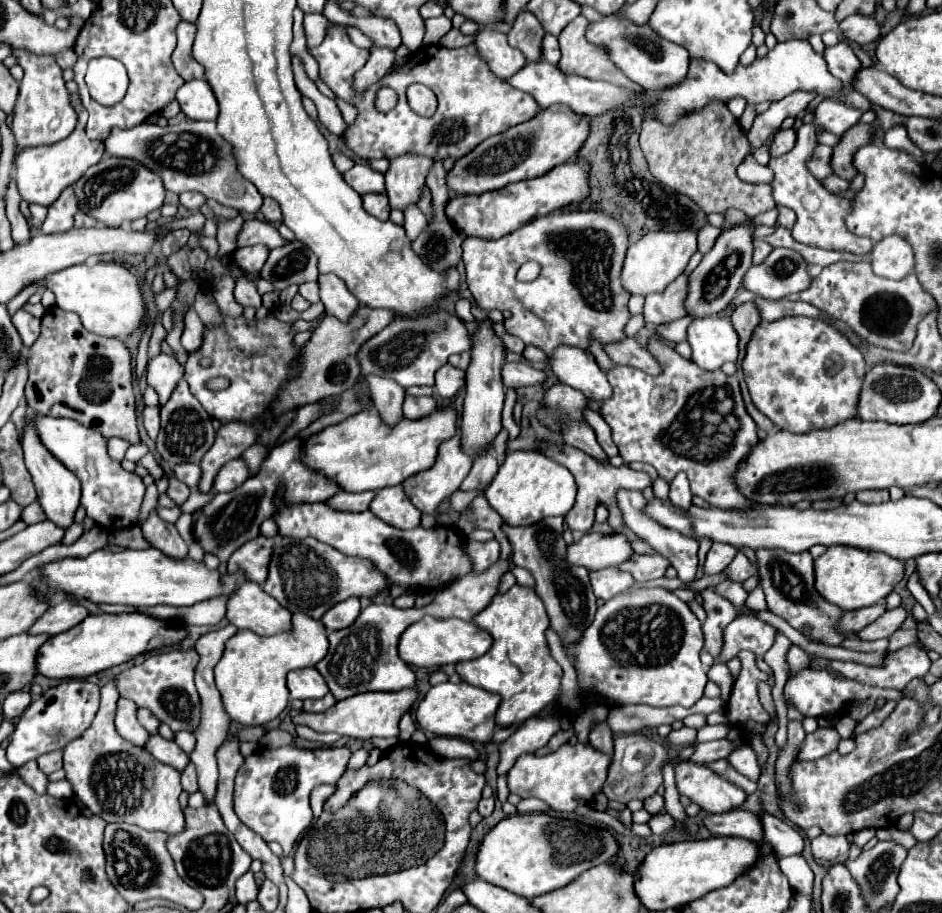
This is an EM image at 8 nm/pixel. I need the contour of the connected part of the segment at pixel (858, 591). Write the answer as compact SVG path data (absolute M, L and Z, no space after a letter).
M832 545L814 561L816 589L826 599L838 605L842 611L854 611L880 603L894 585L904 579L904 561L894 559L882 551L866 551L848 545Z

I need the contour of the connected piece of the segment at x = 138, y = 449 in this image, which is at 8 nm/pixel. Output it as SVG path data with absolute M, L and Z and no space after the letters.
M144 442L132 445L125 453L125 458L137 463L143 456L149 452L149 448Z

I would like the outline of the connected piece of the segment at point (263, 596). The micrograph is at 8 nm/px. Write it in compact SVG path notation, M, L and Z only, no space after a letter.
M244 581L236 587L226 603L226 619L238 629L250 629L258 635L276 635L290 629L290 613L280 603L276 603L258 583Z

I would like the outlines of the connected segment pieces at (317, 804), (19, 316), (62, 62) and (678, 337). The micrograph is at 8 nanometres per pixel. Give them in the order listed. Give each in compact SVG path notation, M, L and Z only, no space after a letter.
M320 785L312 791L312 797L310 797L310 803L312 803L312 811L314 811L314 817L318 819L320 813L322 813L322 807L326 803L326 799L336 791L334 785Z
M20 307L18 311L16 311L16 315L12 317L12 323L14 323L14 327L18 329L18 333L20 333L20 337L22 337L22 343L26 345L26 347L30 347L36 339L38 339L38 335L40 335L40 319L36 319L30 311L26 311L24 307Z
M60 51L60 53L56 53L56 61L62 69L72 69L76 63L76 53L74 51Z
M682 317L682 319L678 319L678 321L658 325L658 335L662 335L666 341L682 343L682 341L686 341L686 337L688 337L688 335L686 335L686 329L688 329L690 321L694 321L694 317Z

